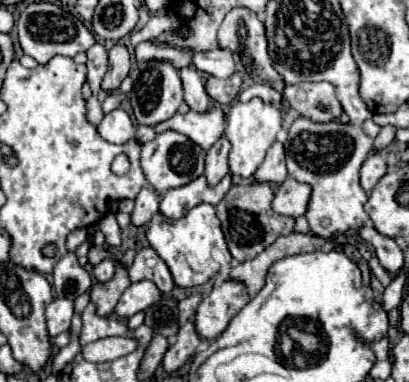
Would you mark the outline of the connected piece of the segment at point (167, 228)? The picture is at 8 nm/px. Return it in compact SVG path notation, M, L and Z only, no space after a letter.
M201 203L199 207L191 209L183 219L177 221L163 219L163 215L155 213L151 223L147 225L147 241L167 263L177 287L203 285L219 273L221 261L231 261L231 253L227 249L227 241L221 231L215 207L207 203Z

